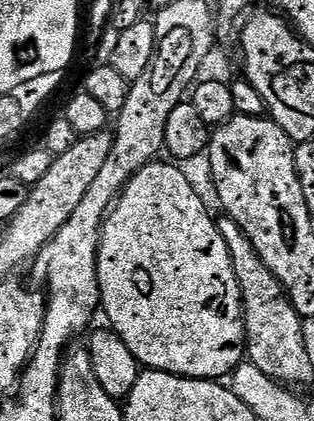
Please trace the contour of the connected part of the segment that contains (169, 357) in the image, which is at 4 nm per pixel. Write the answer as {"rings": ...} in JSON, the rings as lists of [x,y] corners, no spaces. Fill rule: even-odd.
{"rings":[[[153,160],[143,166],[124,186],[124,190],[116,199],[104,226],[100,230],[100,247],[98,248],[98,284],[100,285],[100,304],[102,314],[108,317],[107,325],[114,333],[120,334],[127,348],[136,357],[141,367],[149,370],[161,370],[167,374],[177,374],[179,378],[206,378],[224,380],[232,371],[245,361],[246,339],[244,337],[244,301],[240,295],[238,276],[234,272],[234,264],[230,260],[230,252],[226,248],[226,240],[222,240],[217,219],[212,219],[208,206],[196,195],[192,182],[179,170],[179,165],[171,161]]]}

